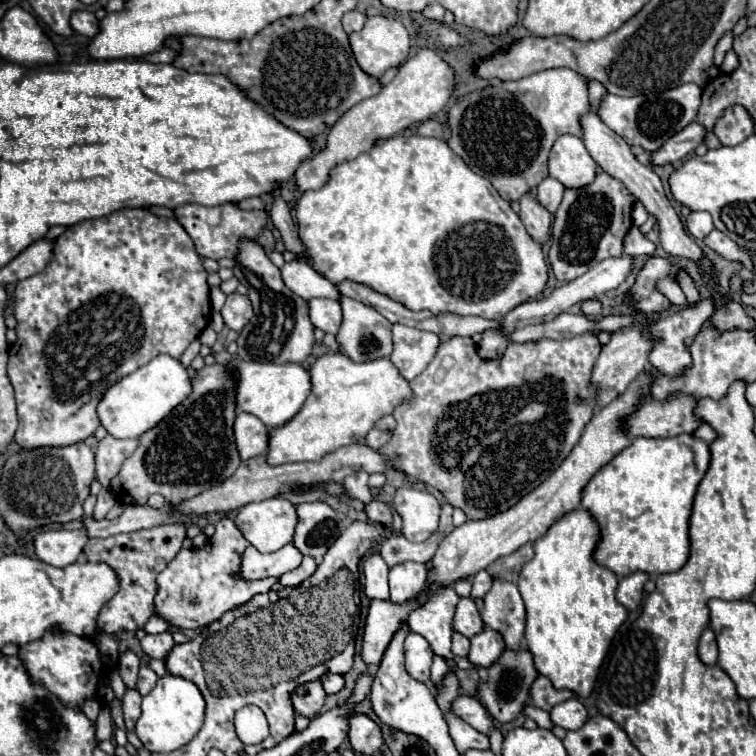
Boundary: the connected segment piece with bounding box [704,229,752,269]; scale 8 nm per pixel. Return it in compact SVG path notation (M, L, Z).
M712 231L706 239L704 239L704 243L710 247L710 249L714 249L716 253L720 253L724 259L728 259L728 261L736 261L736 263L740 263L740 265L744 265L746 269L752 269L752 259L750 259L750 255L748 255L748 251L744 251L742 247L738 247L730 237L726 237L724 233L720 233L720 231Z

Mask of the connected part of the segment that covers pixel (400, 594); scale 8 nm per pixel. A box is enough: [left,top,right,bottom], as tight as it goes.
[390,563,426,603]

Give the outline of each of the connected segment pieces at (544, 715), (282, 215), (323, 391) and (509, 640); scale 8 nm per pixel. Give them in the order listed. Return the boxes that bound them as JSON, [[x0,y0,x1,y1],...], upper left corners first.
[[524,705,554,729],[270,187,306,259],[266,353,412,465],[480,579,526,649]]

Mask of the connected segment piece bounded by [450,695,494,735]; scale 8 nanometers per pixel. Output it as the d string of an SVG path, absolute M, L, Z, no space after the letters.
M456 697L450 705L452 713L460 719L464 719L468 725L472 725L476 731L490 735L490 731L494 729L494 721L488 717L488 713L484 713L484 707L480 705L478 699L474 697Z

